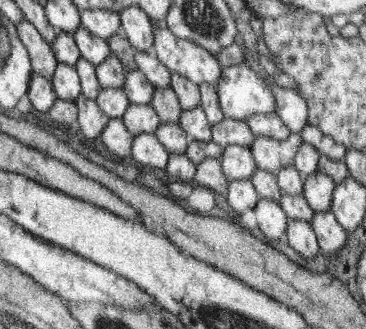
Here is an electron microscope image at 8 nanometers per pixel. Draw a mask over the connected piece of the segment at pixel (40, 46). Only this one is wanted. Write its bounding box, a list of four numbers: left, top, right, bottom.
[16,20,58,81]

